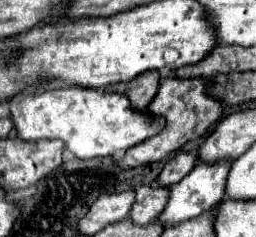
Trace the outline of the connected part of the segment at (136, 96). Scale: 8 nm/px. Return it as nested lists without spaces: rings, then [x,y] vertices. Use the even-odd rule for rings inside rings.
[[[144,71],[142,75],[138,75],[136,79],[128,81],[128,83],[116,83],[106,87],[104,91],[114,91],[114,93],[122,93],[130,99],[132,109],[136,111],[146,111],[148,103],[154,99],[156,89],[158,89],[158,81],[160,81],[160,73],[158,71]]]

